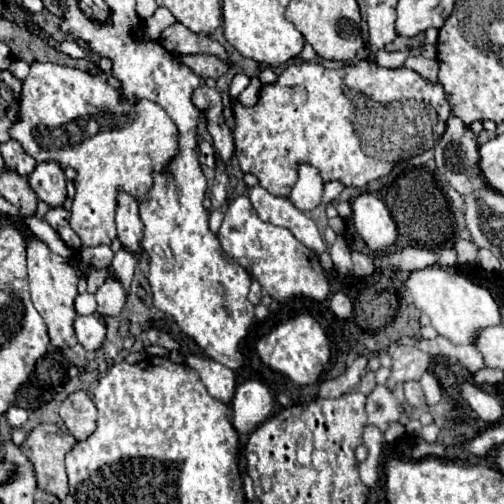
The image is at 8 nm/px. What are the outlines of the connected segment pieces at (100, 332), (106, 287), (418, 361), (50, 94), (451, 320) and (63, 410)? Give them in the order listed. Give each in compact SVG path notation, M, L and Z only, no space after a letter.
M78 316L74 320L74 330L76 330L78 342L88 352L96 352L106 338L106 326L98 316Z
M114 278L106 280L94 296L98 302L98 314L102 318L118 316L122 312L124 302L126 302L126 294L122 290L122 284L120 284L120 280L114 280Z
M398 346L392 352L392 374L386 380L386 388L394 390L398 382L404 380L420 380L420 376L426 372L430 364L430 354L424 354L416 346Z
M52 62L30 64L30 74L22 84L20 120L10 128L10 136L18 140L36 162L54 160L64 168L76 168L78 176L74 180L76 194L72 202L70 226L80 236L82 246L110 244L116 238L114 212L118 190L124 188L126 192L132 192L136 200L144 198L148 188L152 188L152 172L164 170L166 162L174 156L176 134L176 126L158 104L150 100L128 104L128 100L124 100L118 90L110 88L108 82L100 80L100 76Z
M424 268L412 272L406 280L406 290L414 298L414 306L430 316L436 332L454 344L474 344L480 330L502 326L500 308L492 294L446 268Z
M86 392L68 396L60 406L60 416L76 440L84 440L96 430L96 406Z

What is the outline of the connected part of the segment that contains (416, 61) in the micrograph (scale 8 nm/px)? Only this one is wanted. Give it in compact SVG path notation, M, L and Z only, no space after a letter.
M422 55L409 56L404 64L406 68L418 72L424 80L432 82L432 84L438 81L438 61L437 59L428 59Z

